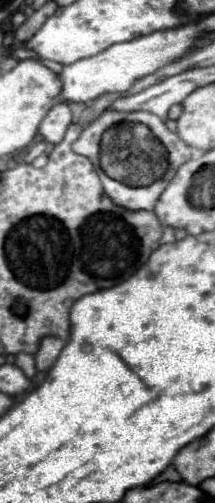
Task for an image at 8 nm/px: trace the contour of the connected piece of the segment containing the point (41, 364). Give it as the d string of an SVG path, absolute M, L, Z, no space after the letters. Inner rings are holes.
M45 337L41 341L41 347L35 355L35 361L37 361L37 371L47 371L53 367L53 363L57 361L61 349L63 349L63 341L59 337Z

